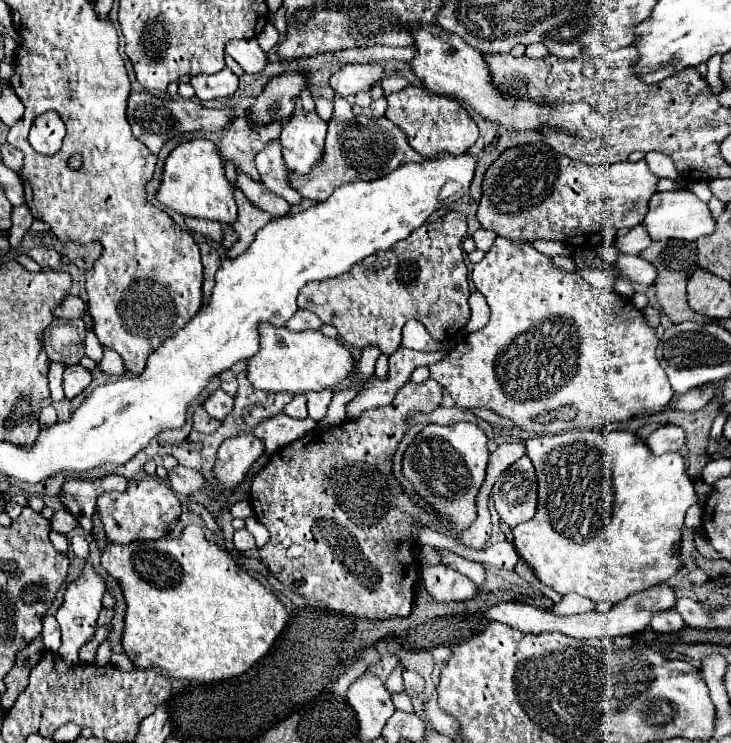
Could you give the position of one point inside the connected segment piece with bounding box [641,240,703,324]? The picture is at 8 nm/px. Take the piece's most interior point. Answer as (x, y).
(675, 261)

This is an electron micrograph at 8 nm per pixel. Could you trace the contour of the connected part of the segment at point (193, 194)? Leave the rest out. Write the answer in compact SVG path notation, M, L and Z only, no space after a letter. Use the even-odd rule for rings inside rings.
M205 138L189 140L171 150L171 154L165 160L161 186L155 198L163 206L183 216L217 220L221 224L231 224L237 218L237 204L233 200L231 182L225 178L223 162L219 162L219 152L215 150L215 144Z

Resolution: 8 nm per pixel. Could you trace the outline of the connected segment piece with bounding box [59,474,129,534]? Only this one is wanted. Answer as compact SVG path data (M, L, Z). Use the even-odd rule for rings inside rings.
M109 474L97 480L65 480L61 486L59 500L61 504L79 520L81 528L91 534L93 522L91 516L95 514L95 498L103 492L125 492L127 490L127 480L119 474Z

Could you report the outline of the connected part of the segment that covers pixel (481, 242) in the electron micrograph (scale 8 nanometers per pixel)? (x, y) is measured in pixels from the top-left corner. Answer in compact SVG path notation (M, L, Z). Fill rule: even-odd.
M479 228L479 230L473 234L473 240L475 240L475 246L477 246L479 250L487 252L487 250L491 248L491 244L493 244L495 236L497 236L495 232L489 232L489 230L483 230L483 228Z

